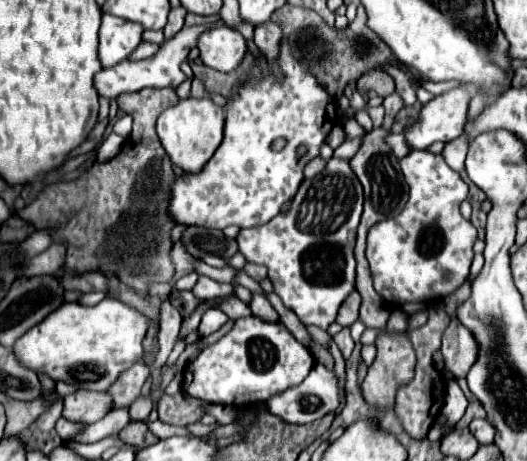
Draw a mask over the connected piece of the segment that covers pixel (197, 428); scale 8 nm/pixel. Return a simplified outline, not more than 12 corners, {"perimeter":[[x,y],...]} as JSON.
{"perimeter":[[201,421],[188,425],[193,435],[203,437],[208,435],[219,423],[205,425]]}

